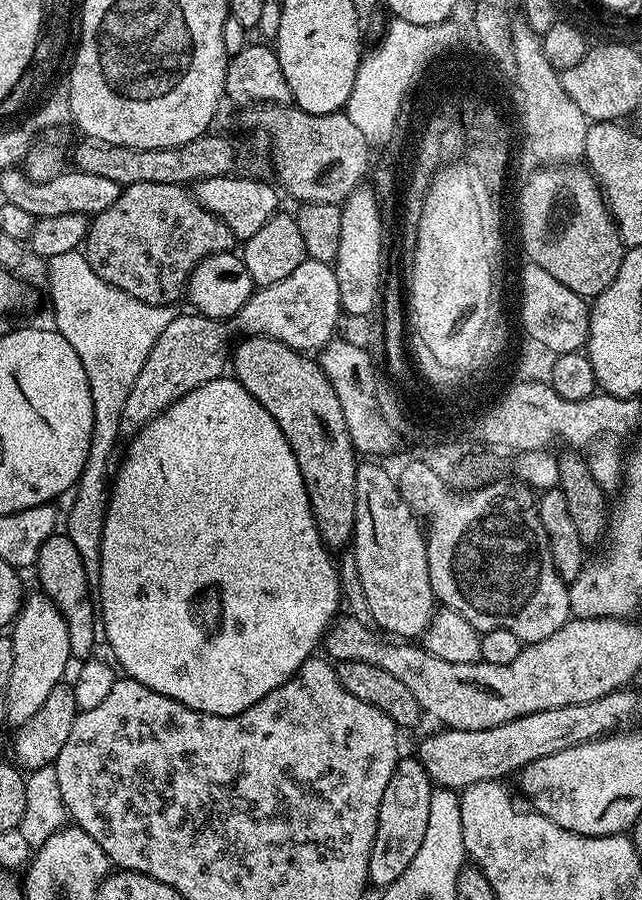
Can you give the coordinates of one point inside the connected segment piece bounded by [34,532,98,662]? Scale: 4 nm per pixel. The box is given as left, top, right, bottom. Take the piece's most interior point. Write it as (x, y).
(61, 576)

